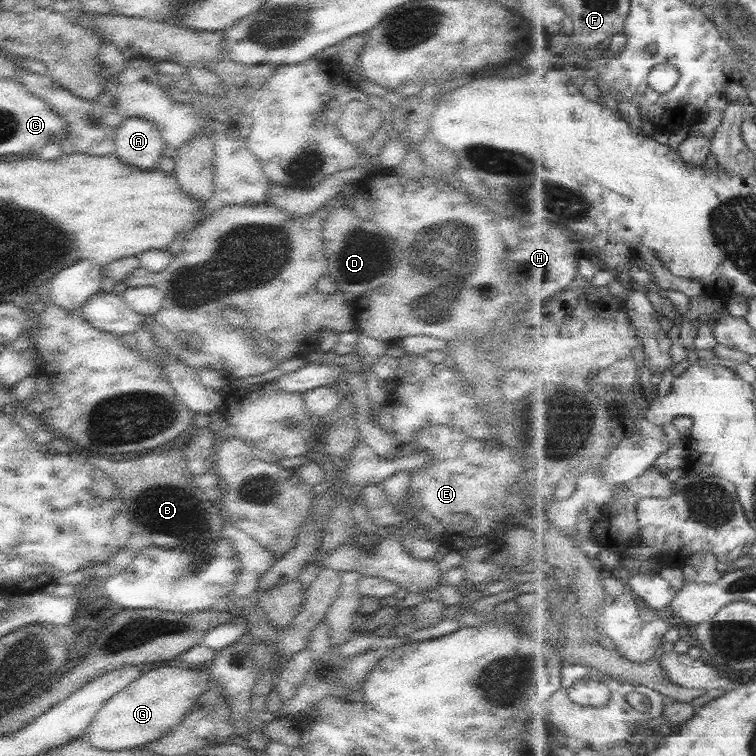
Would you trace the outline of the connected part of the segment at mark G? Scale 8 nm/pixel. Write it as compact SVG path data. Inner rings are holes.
M209 665L201 668L157 666L141 673L127 686L118 690L95 713L83 736L95 748L118 751L143 747L169 734L193 708L201 692L208 689Z

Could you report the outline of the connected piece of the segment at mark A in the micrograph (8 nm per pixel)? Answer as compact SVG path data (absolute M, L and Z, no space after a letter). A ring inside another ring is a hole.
M124 117L114 139L114 148L113 154L119 162L139 170L151 170L159 166L165 146L159 130L149 120Z

